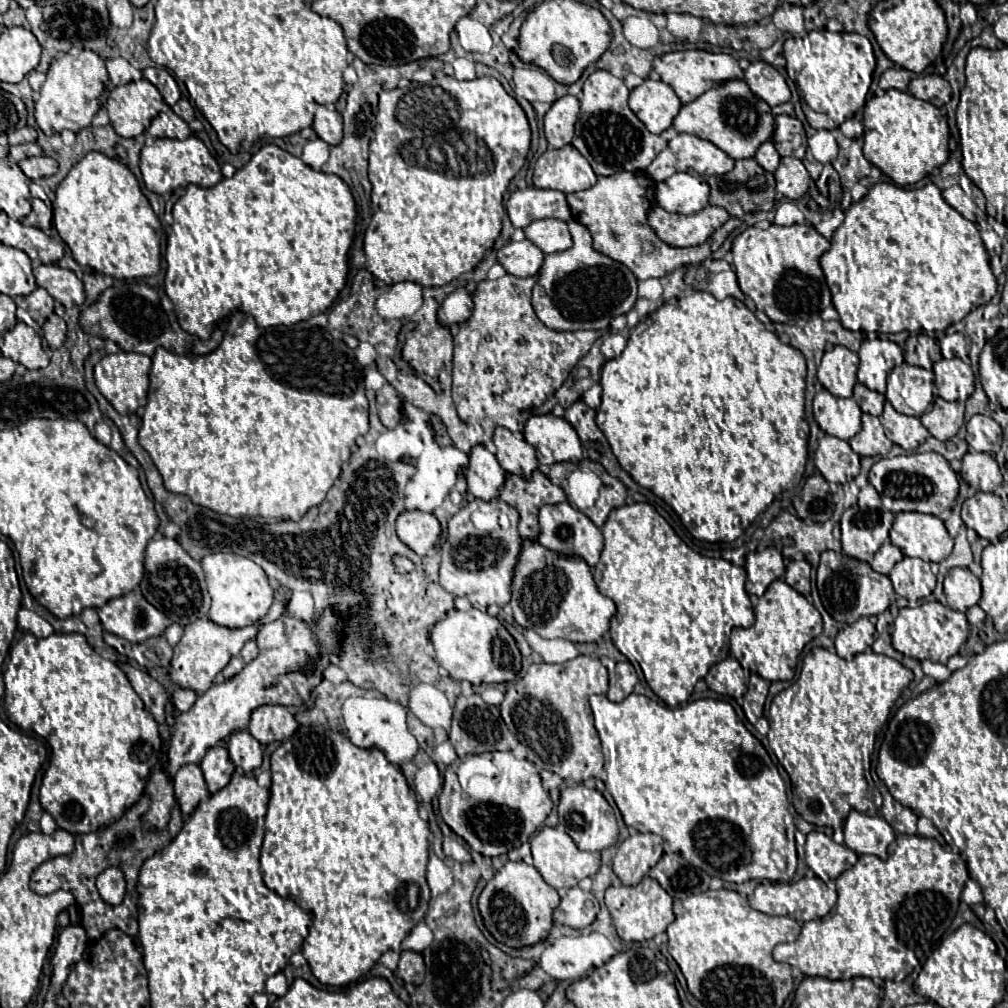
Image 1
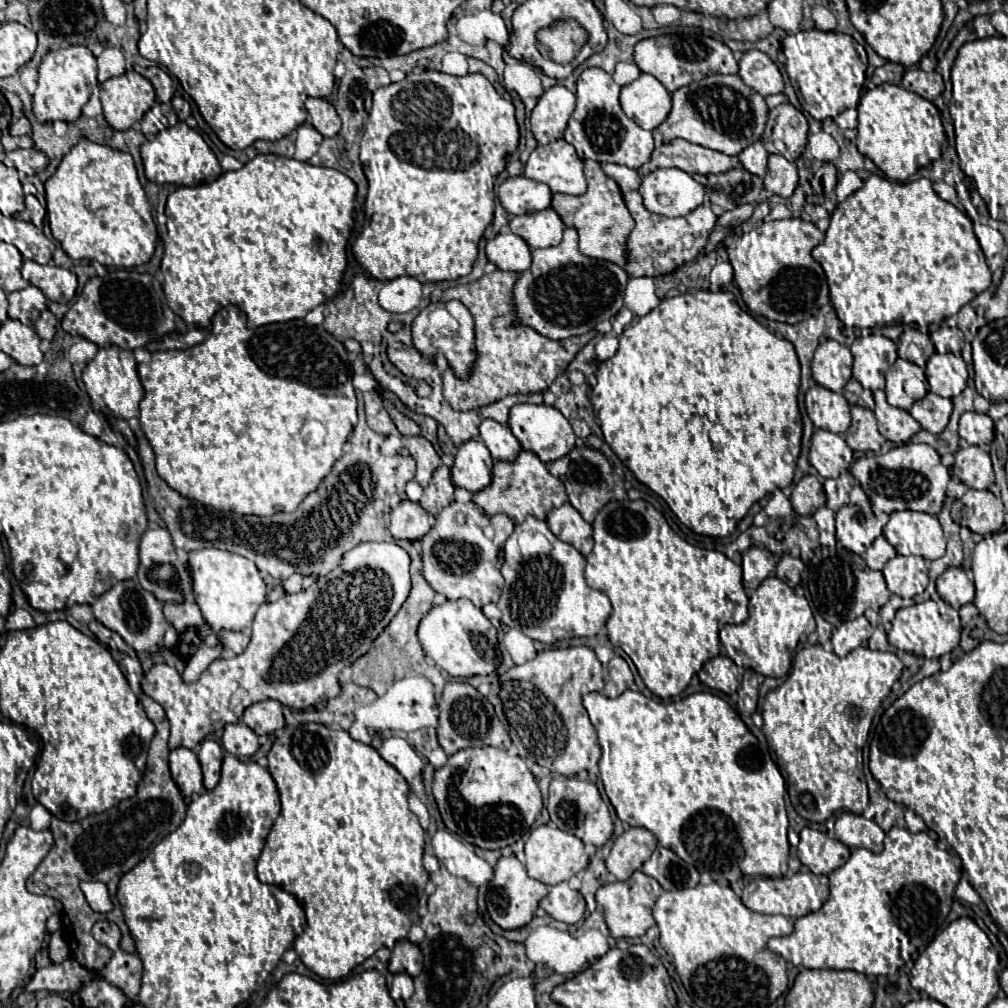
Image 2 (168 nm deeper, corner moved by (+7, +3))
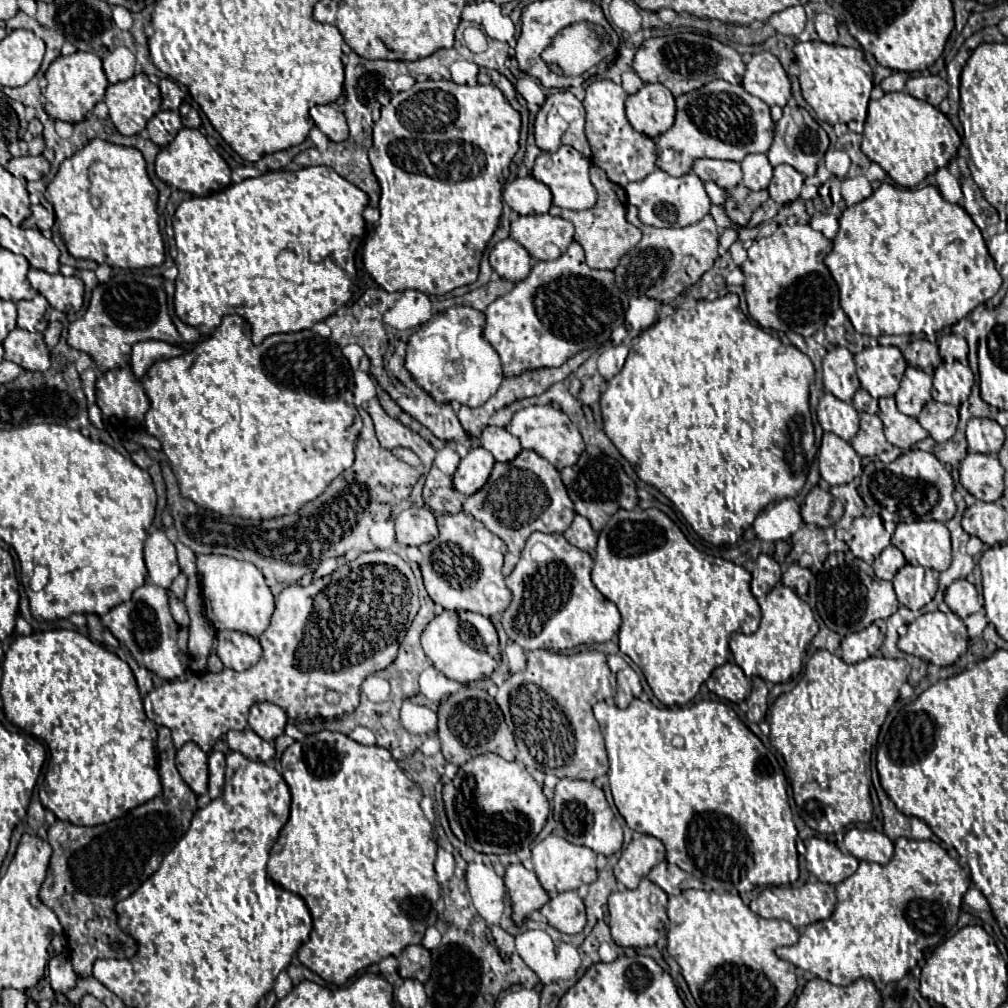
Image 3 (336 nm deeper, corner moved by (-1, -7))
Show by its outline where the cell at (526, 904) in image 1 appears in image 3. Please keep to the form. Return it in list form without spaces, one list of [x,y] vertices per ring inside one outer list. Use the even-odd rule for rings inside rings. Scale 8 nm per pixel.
[[[522,863],[506,867],[504,885],[512,899],[512,919],[516,919],[516,923],[522,923],[528,917],[528,913],[540,909],[550,899],[548,893],[542,889],[536,873],[528,871]]]

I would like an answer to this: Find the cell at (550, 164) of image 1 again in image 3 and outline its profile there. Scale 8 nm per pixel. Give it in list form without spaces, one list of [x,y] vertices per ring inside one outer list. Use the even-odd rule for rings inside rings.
[[[562,145],[556,153],[540,153],[534,161],[532,175],[544,185],[548,185],[548,189],[552,191],[552,205],[562,207],[562,209],[584,211],[596,205],[596,189],[590,183],[588,167],[590,163],[580,151],[576,151],[574,147]]]

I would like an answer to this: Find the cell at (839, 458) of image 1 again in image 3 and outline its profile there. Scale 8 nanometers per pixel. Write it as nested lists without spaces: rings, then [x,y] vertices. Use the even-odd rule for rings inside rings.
[[[824,433],[818,463],[822,479],[826,479],[830,485],[850,483],[863,472],[861,457],[854,447],[833,433]]]

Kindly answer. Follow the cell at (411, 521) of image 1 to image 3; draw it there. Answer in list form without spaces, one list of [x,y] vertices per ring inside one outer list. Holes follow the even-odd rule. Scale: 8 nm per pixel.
[[[410,507],[398,513],[394,519],[396,525],[396,541],[402,545],[422,545],[430,543],[436,535],[436,519],[430,509],[424,507]]]

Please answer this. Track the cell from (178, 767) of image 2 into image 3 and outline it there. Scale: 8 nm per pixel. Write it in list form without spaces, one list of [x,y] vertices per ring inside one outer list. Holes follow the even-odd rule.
[[[188,741],[176,753],[176,767],[182,779],[190,785],[196,795],[204,795],[208,791],[208,755],[192,741]]]

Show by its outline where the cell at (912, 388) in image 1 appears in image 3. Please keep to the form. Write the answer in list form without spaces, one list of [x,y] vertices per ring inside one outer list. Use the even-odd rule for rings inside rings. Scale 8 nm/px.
[[[908,367],[896,393],[898,411],[910,417],[918,417],[922,407],[932,399],[930,391],[932,391],[932,377],[920,369]]]

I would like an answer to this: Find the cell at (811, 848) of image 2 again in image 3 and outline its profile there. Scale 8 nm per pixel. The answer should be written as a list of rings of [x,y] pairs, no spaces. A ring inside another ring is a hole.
[[[810,837],[806,839],[806,869],[820,881],[836,885],[858,869],[858,859],[842,853],[836,845]]]

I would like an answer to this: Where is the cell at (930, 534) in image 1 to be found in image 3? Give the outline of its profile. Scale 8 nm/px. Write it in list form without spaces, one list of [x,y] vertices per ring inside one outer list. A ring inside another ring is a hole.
[[[914,521],[900,523],[892,535],[896,545],[910,565],[922,565],[934,571],[948,569],[952,547],[950,533],[940,521]]]

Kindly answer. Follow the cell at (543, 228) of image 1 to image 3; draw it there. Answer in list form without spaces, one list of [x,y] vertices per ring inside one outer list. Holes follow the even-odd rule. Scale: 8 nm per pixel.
[[[550,213],[520,215],[512,221],[510,237],[518,241],[536,261],[556,259],[574,239],[574,227]]]

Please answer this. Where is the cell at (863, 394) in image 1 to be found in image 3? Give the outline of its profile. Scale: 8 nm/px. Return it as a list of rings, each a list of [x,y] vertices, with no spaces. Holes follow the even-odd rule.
[[[858,389],[852,403],[854,403],[858,413],[862,413],[862,411],[866,411],[866,413],[878,413],[878,401],[872,399],[866,389]]]

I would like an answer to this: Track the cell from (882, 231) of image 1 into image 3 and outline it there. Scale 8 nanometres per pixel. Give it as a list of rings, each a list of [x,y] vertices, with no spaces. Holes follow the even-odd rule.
[[[882,183],[868,199],[846,207],[840,215],[840,229],[834,247],[824,263],[840,291],[840,307],[850,317],[854,329],[864,335],[934,335],[964,319],[974,307],[986,303],[1002,285],[1002,277],[990,257],[980,229],[960,207],[942,199],[934,185],[904,189]]]

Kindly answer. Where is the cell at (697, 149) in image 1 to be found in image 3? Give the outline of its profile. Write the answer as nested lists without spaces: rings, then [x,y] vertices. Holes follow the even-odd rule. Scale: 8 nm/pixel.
[[[698,159],[692,167],[702,181],[714,181],[718,187],[732,189],[742,181],[740,163],[736,161],[720,161],[720,159]]]

